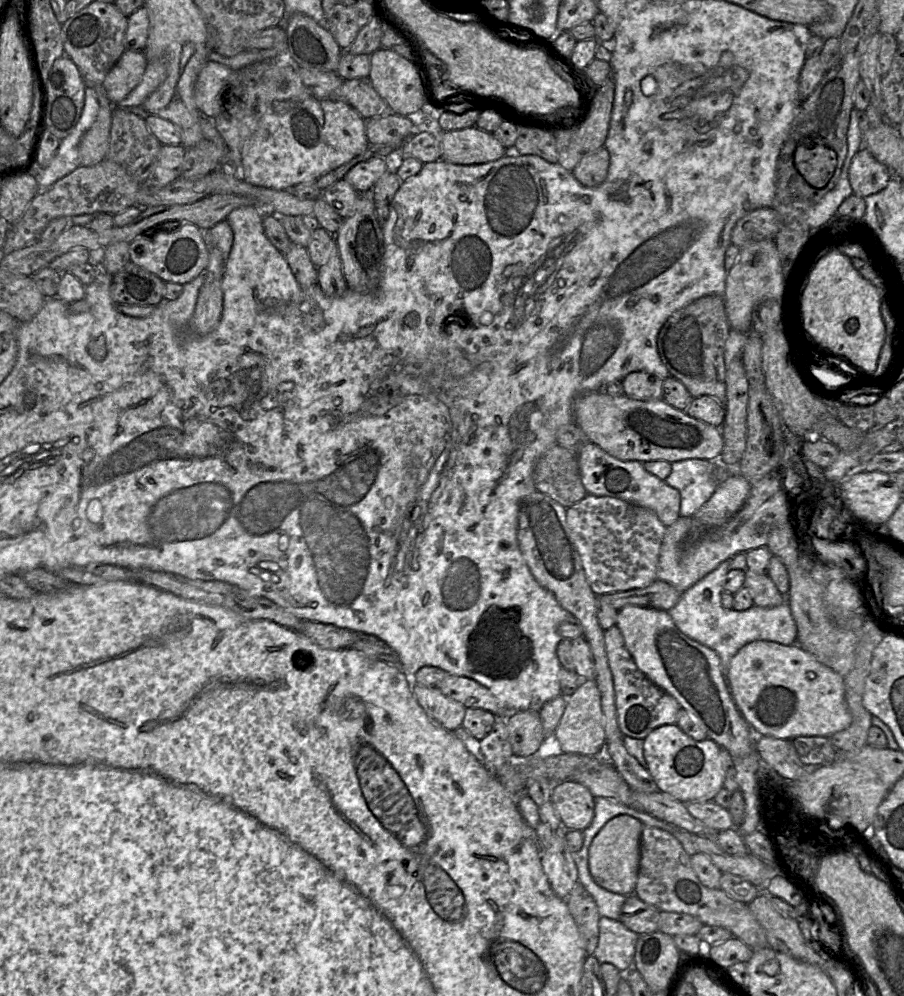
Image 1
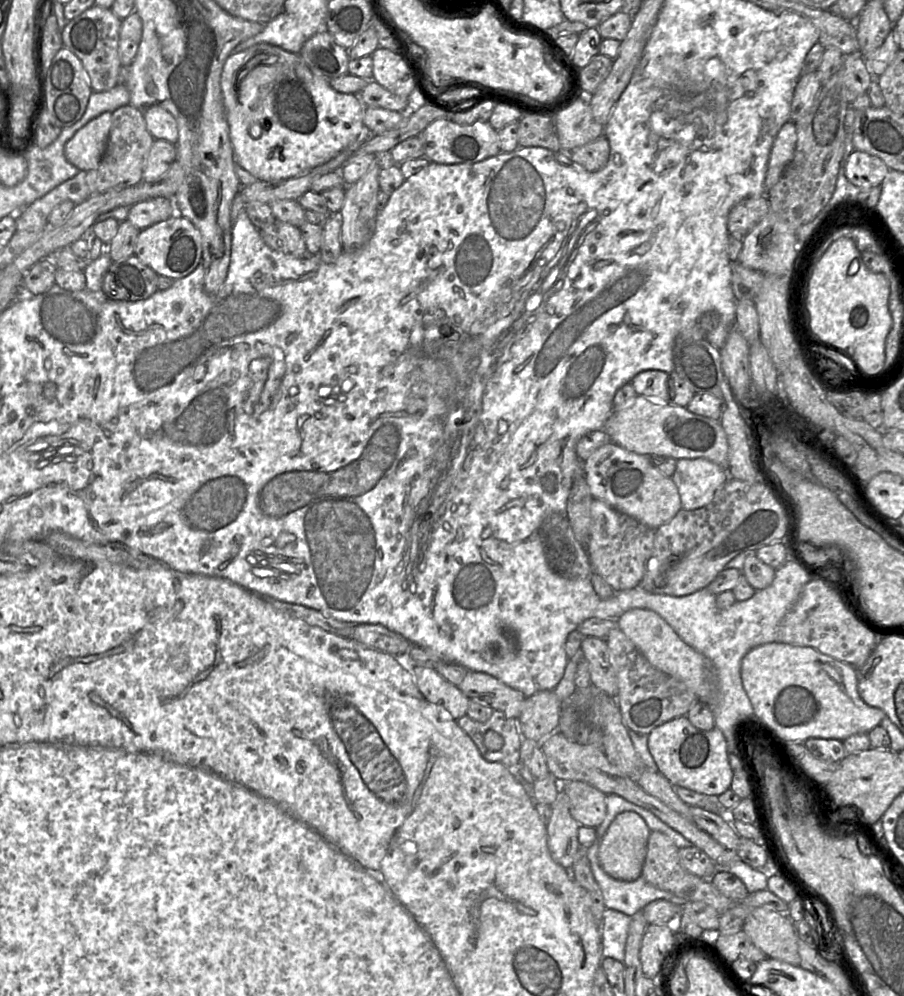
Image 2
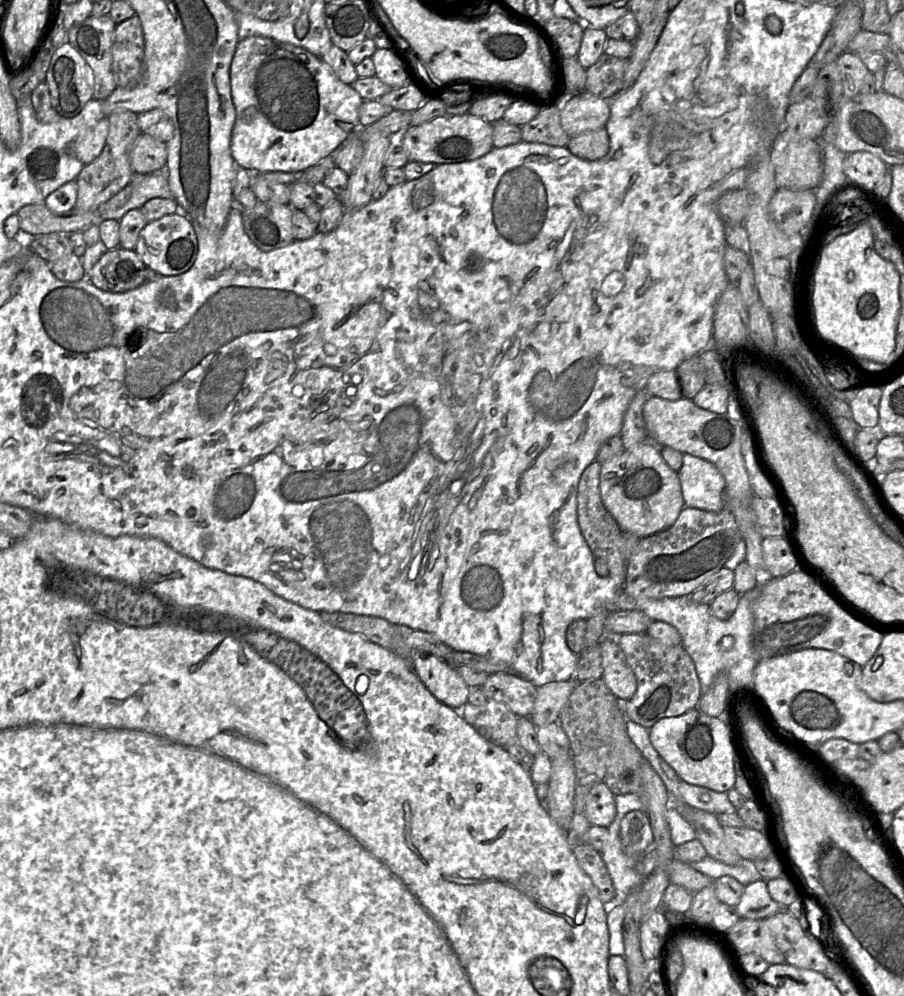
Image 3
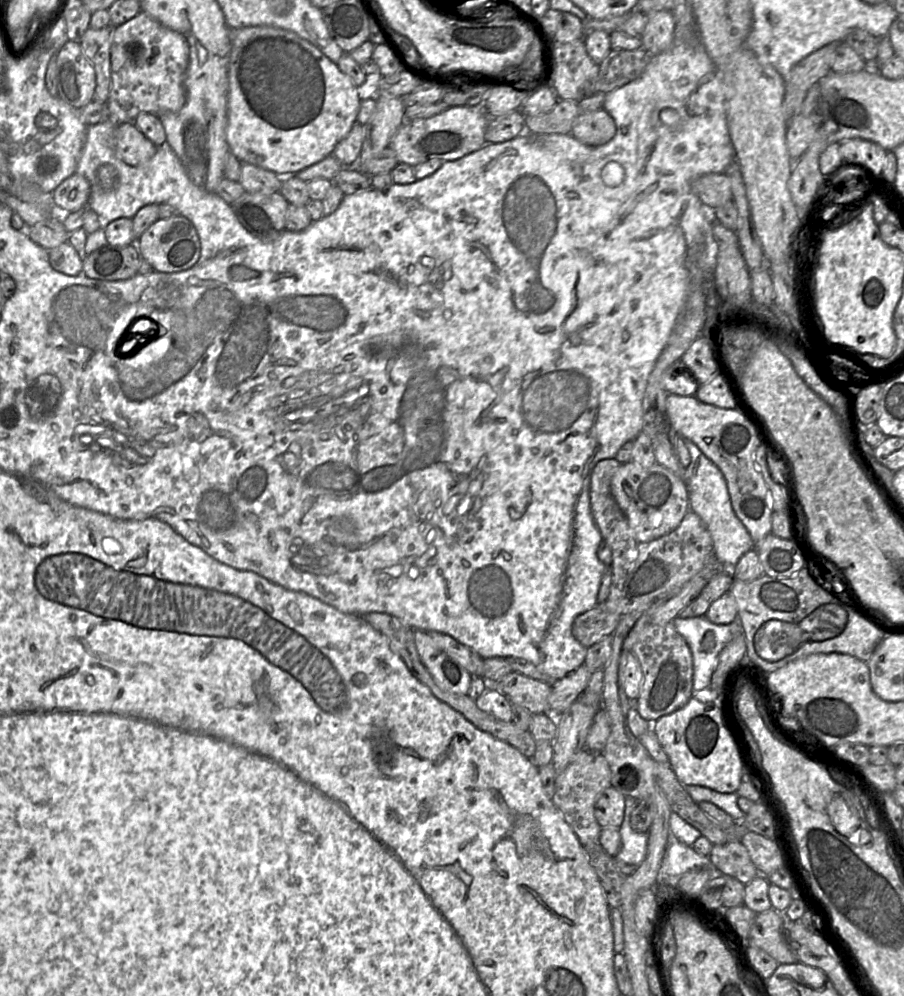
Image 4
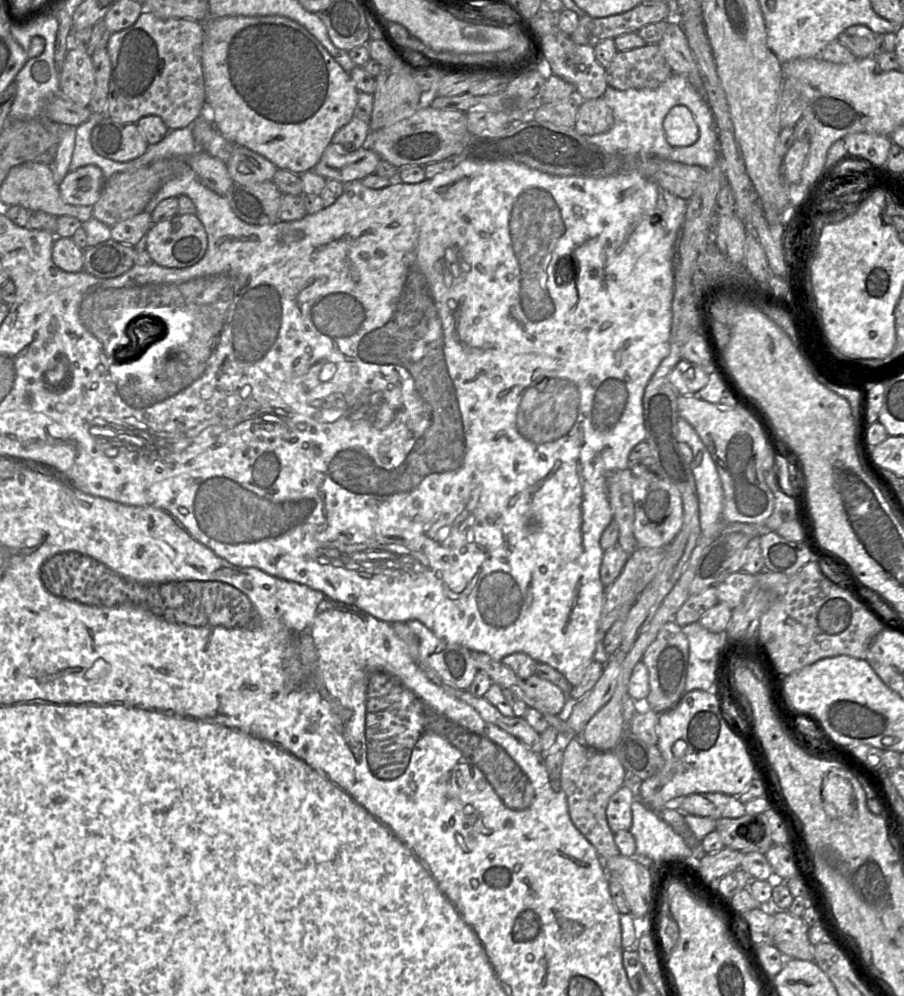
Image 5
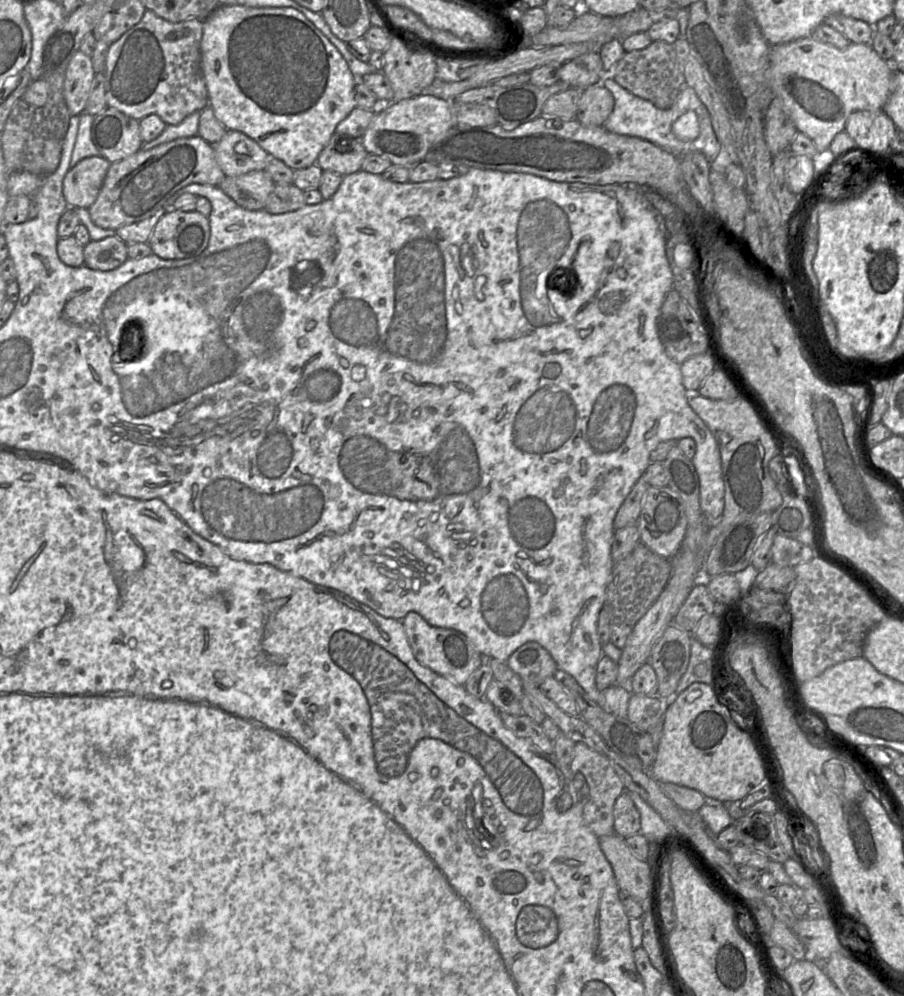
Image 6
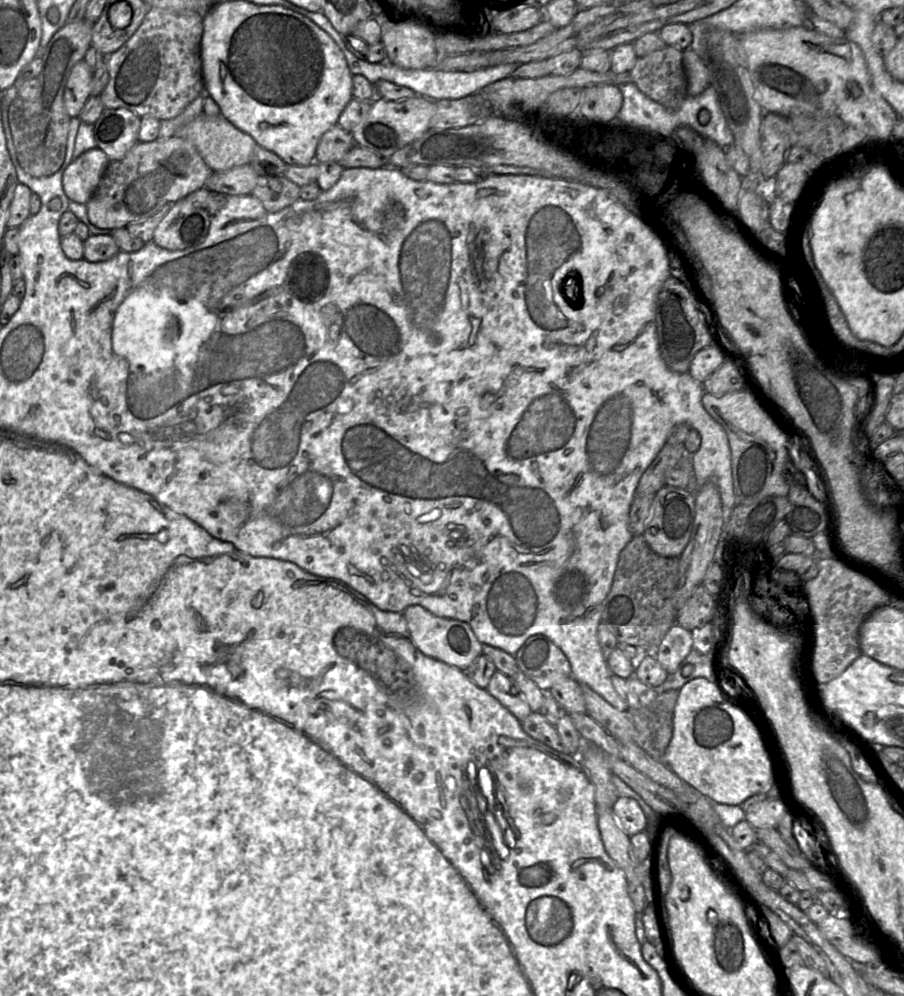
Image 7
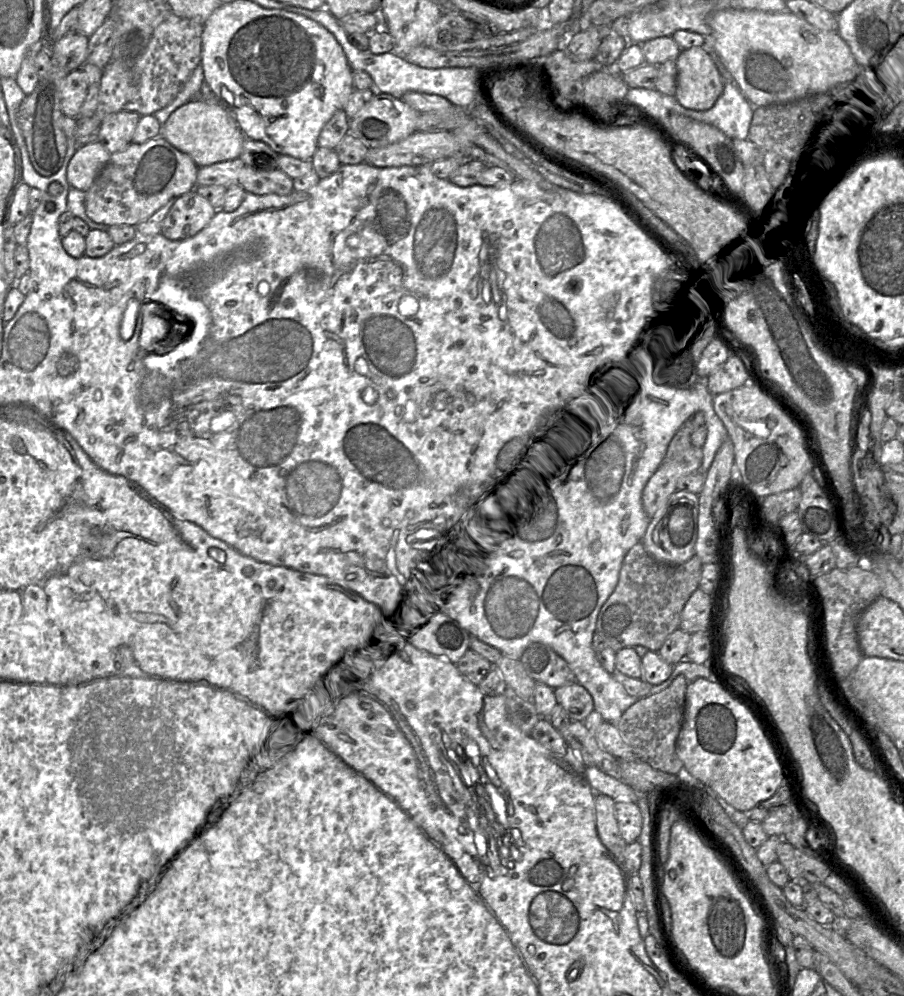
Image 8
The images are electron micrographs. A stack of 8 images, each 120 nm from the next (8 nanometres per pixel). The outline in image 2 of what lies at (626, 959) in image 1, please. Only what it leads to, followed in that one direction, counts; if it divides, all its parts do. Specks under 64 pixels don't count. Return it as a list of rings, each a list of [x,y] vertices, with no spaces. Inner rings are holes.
[[[613,909],[602,915],[602,956],[624,961],[631,917]]]

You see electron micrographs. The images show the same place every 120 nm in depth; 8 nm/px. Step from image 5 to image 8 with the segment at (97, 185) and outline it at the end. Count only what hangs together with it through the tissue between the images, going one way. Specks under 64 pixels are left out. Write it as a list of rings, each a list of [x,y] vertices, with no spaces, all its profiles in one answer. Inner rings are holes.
[[[100,141],[80,145],[68,165],[66,175],[69,185],[84,192],[88,191],[110,156]]]

